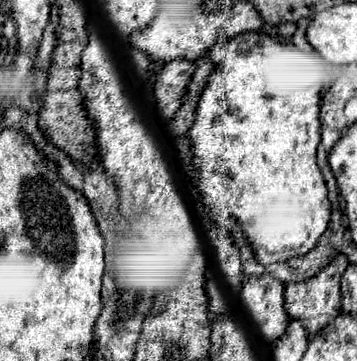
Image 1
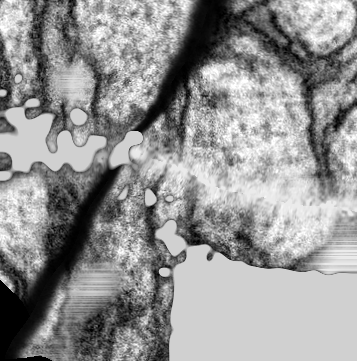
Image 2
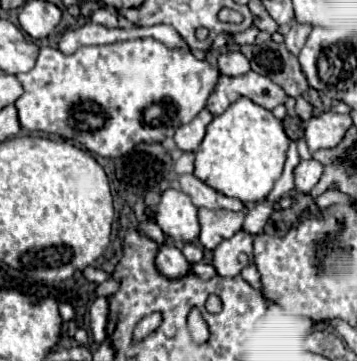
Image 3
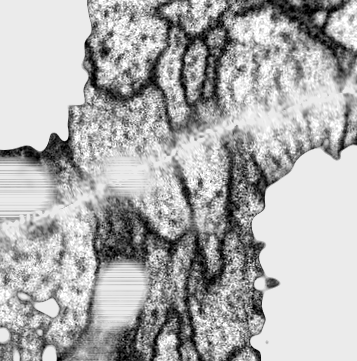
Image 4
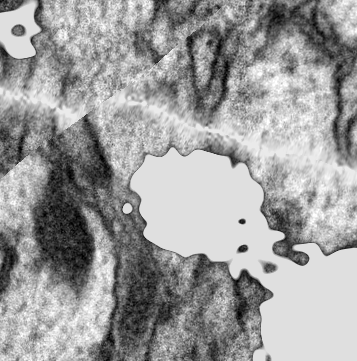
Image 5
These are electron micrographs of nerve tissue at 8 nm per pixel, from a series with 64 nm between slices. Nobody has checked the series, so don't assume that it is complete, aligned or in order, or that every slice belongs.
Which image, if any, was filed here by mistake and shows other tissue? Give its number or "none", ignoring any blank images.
3

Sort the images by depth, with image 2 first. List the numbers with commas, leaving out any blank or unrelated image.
2, 5, 1, 4

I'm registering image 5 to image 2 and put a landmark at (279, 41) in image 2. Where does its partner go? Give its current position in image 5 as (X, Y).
(316, 38)

